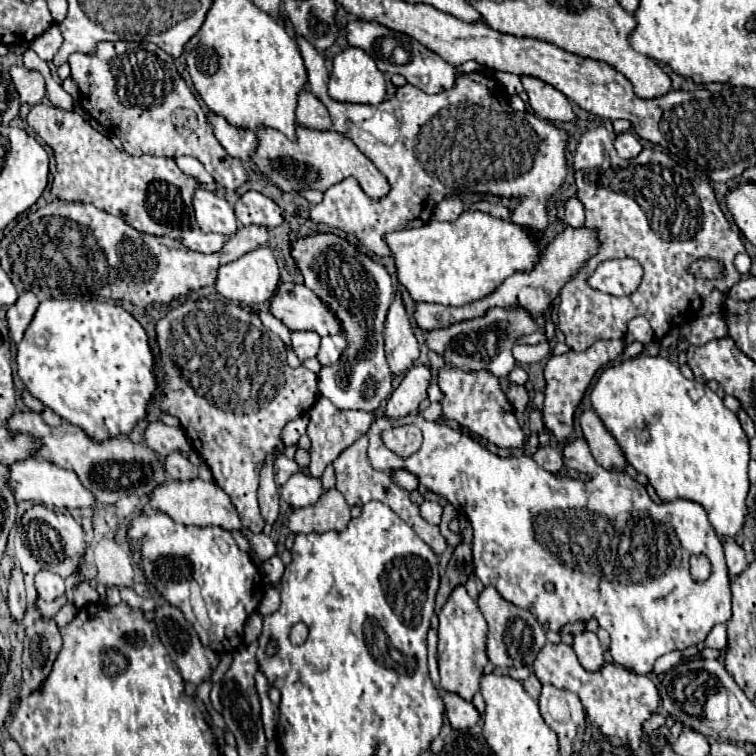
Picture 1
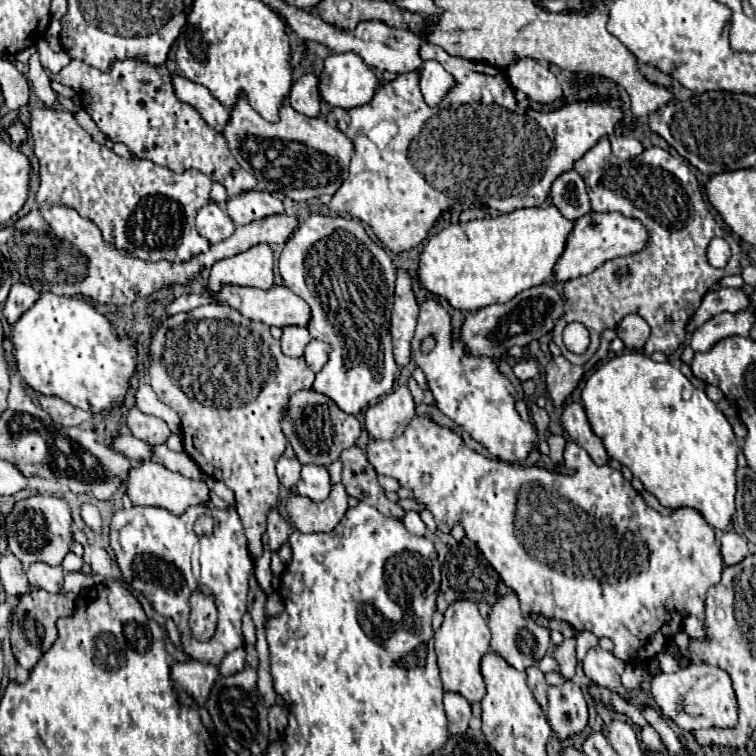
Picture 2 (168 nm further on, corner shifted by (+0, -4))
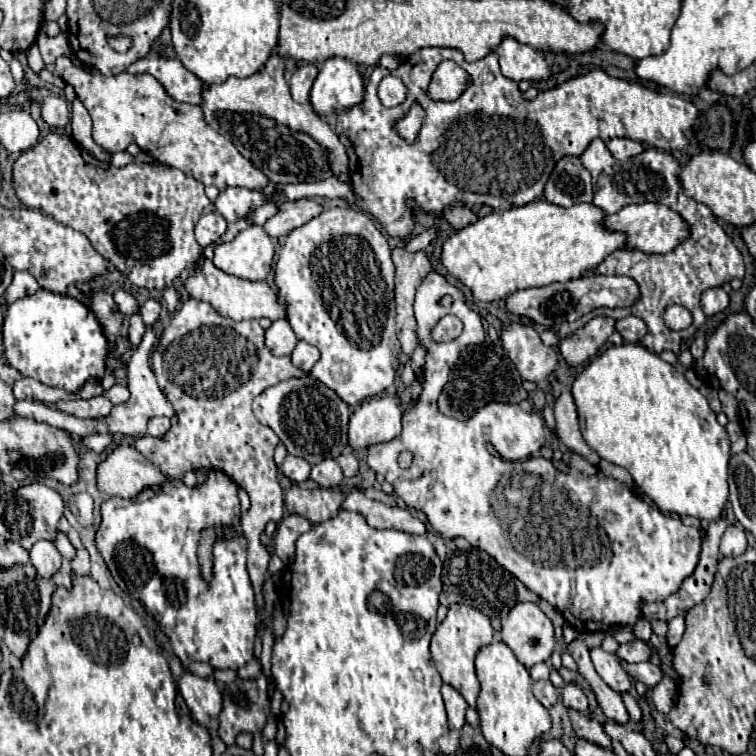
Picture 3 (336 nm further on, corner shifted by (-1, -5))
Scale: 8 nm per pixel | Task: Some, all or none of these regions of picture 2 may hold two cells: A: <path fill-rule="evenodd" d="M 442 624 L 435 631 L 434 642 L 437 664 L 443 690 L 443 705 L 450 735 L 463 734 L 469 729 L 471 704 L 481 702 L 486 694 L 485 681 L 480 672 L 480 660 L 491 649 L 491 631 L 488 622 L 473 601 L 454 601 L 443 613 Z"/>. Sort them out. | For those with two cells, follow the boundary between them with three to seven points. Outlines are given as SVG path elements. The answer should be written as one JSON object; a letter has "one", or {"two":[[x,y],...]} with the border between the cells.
{"A":{"two":[[445,692],[458,692],[470,704]]}}

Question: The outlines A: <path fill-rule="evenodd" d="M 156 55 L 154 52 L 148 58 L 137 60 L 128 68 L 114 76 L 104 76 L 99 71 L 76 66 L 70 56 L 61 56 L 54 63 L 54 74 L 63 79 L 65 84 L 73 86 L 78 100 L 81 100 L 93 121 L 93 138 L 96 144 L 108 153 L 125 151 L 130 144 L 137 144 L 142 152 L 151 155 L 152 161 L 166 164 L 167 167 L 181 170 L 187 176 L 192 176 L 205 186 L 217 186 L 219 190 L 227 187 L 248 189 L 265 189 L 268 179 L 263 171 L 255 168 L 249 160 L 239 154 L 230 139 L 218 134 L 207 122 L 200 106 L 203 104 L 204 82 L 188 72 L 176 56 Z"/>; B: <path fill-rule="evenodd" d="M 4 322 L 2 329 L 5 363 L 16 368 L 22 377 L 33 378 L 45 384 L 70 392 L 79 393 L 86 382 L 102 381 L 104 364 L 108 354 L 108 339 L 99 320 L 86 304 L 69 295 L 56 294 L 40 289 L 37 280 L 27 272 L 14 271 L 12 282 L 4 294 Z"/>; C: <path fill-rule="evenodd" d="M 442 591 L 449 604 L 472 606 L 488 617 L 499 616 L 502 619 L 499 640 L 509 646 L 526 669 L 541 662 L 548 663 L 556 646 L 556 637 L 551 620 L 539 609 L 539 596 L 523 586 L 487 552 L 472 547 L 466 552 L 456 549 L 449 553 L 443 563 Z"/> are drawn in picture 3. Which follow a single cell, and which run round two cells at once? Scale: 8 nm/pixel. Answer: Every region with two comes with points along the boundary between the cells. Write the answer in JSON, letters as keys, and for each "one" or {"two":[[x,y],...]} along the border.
{"A":{"two":[[125,69],[133,73],[149,73],[177,101],[192,103],[199,107]]},"B":{"two":[[40,289],[22,298],[5,305]]},"C":{"two":[[538,604],[533,601],[519,601],[503,619]]}}

